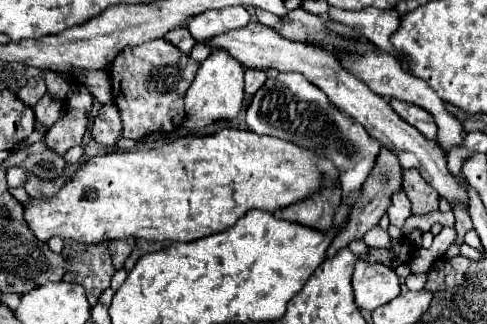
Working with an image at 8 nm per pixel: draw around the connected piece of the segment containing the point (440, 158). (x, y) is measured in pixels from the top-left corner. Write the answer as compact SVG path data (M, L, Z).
M251 21L249 25L245 25L241 29L221 33L221 35L213 37L213 41L207 41L205 45L209 45L211 49L229 51L229 55L233 59L241 61L241 65L249 67L249 69L269 69L269 67L273 67L277 71L297 71L297 73L305 75L313 85L317 85L329 97L329 101L337 109L351 115L355 121L359 121L367 129L367 133L371 137L375 137L381 145L389 147L399 157L399 163L401 163L403 169L411 169L411 167L417 169L425 177L425 181L439 195L443 195L449 203L467 205L467 193L457 183L457 179L447 171L445 153L439 147L439 143L427 141L415 127L409 127L405 121L401 121L401 117L391 109L391 105L383 97L373 93L361 79L357 79L355 75L345 71L333 53L329 53L325 49L319 49L315 45L309 45L309 43L289 41L289 39L281 37L275 29L265 27L257 21Z

